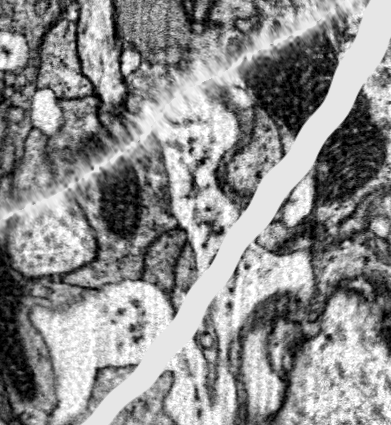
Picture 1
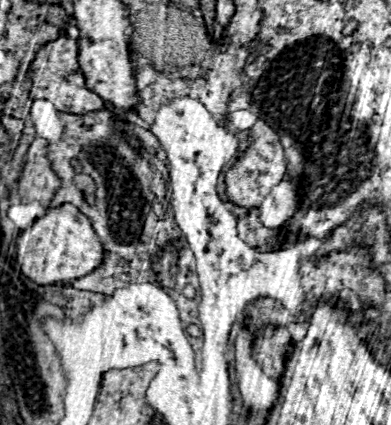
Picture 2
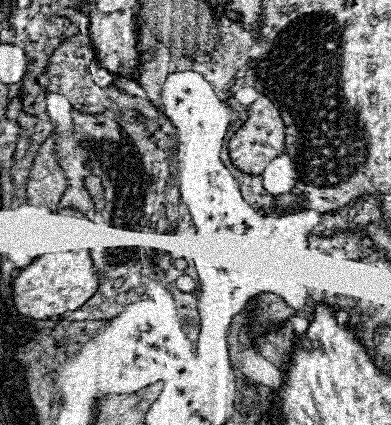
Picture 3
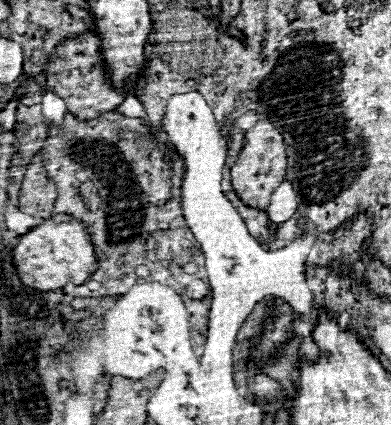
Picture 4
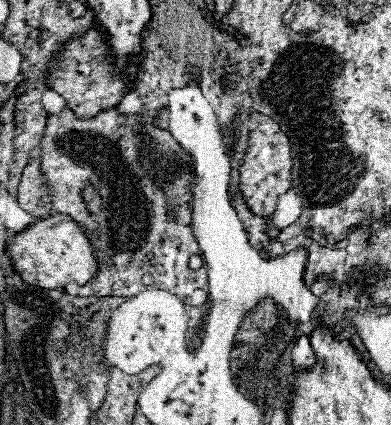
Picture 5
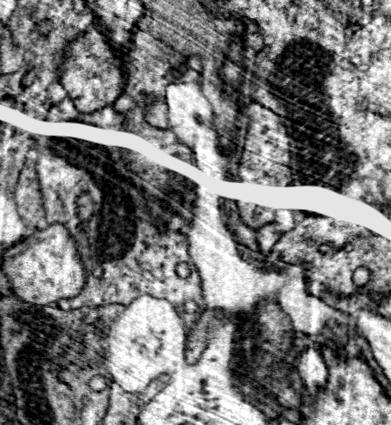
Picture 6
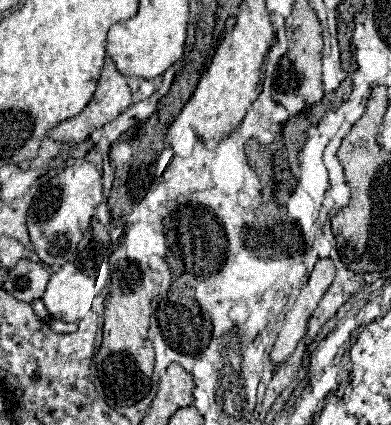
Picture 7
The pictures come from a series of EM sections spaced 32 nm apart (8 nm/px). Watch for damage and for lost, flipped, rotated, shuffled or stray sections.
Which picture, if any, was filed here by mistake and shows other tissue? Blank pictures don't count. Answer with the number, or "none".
7

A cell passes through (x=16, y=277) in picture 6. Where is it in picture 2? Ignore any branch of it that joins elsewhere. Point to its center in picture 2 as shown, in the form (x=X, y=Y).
(x=63, y=244)

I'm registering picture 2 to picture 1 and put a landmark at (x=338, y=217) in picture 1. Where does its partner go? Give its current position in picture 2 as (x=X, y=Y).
(x=324, y=222)

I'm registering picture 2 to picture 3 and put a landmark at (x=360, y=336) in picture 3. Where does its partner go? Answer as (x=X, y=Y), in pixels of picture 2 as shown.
(x=361, y=337)

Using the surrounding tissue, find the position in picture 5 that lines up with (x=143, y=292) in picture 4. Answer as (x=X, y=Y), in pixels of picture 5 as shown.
(x=145, y=298)

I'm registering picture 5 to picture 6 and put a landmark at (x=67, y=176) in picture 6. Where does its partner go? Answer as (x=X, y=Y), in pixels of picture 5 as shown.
(x=71, y=173)

